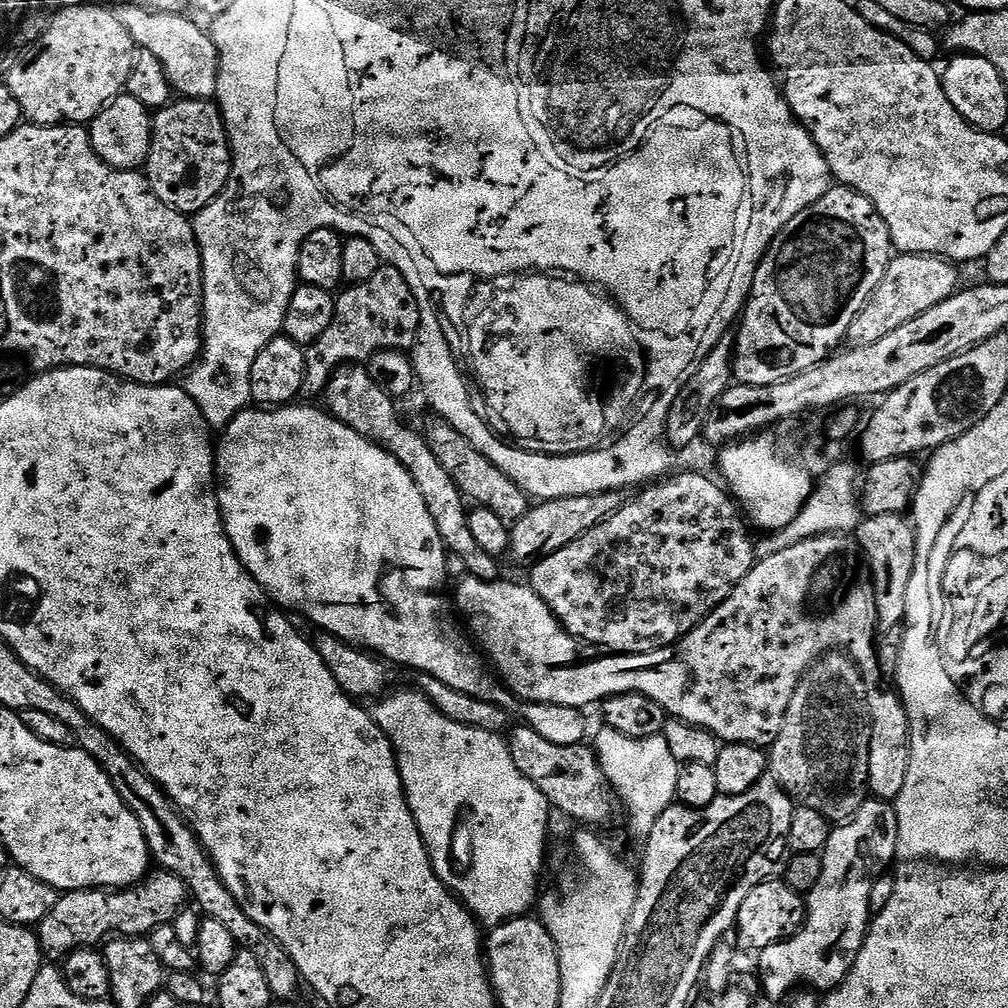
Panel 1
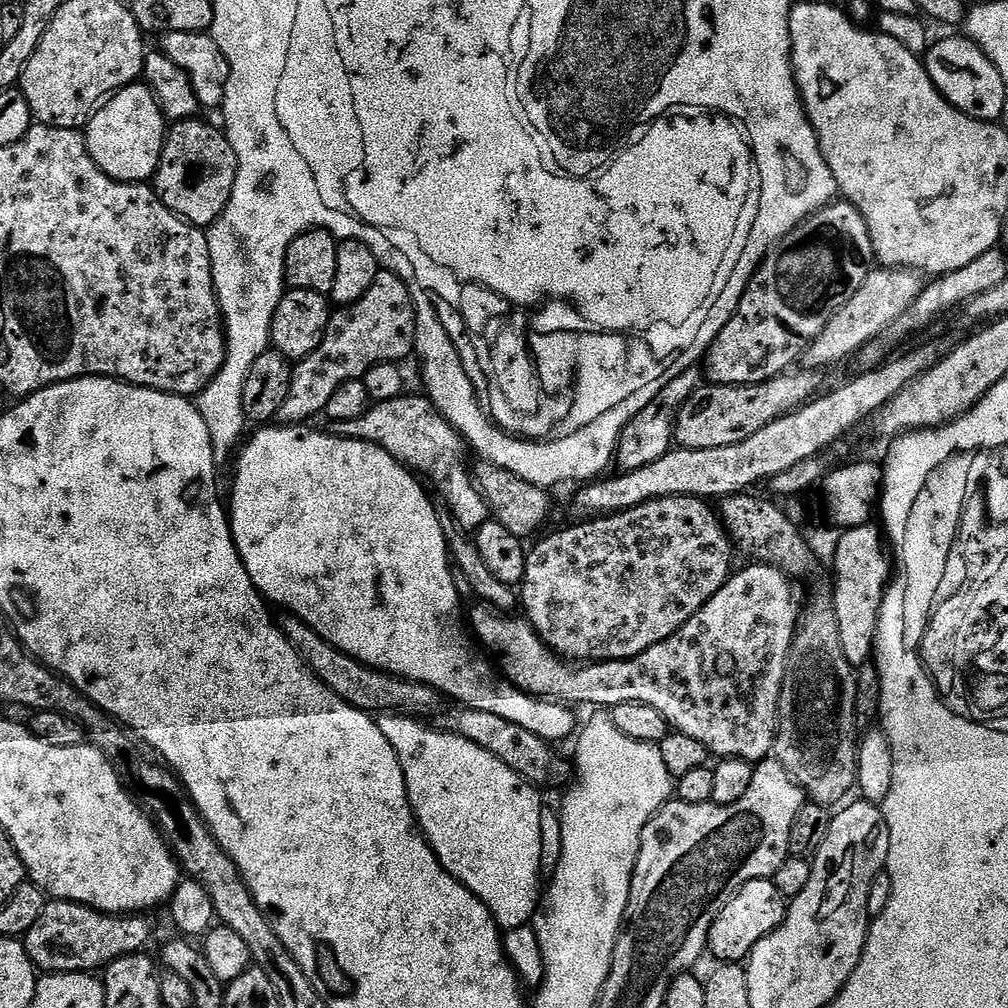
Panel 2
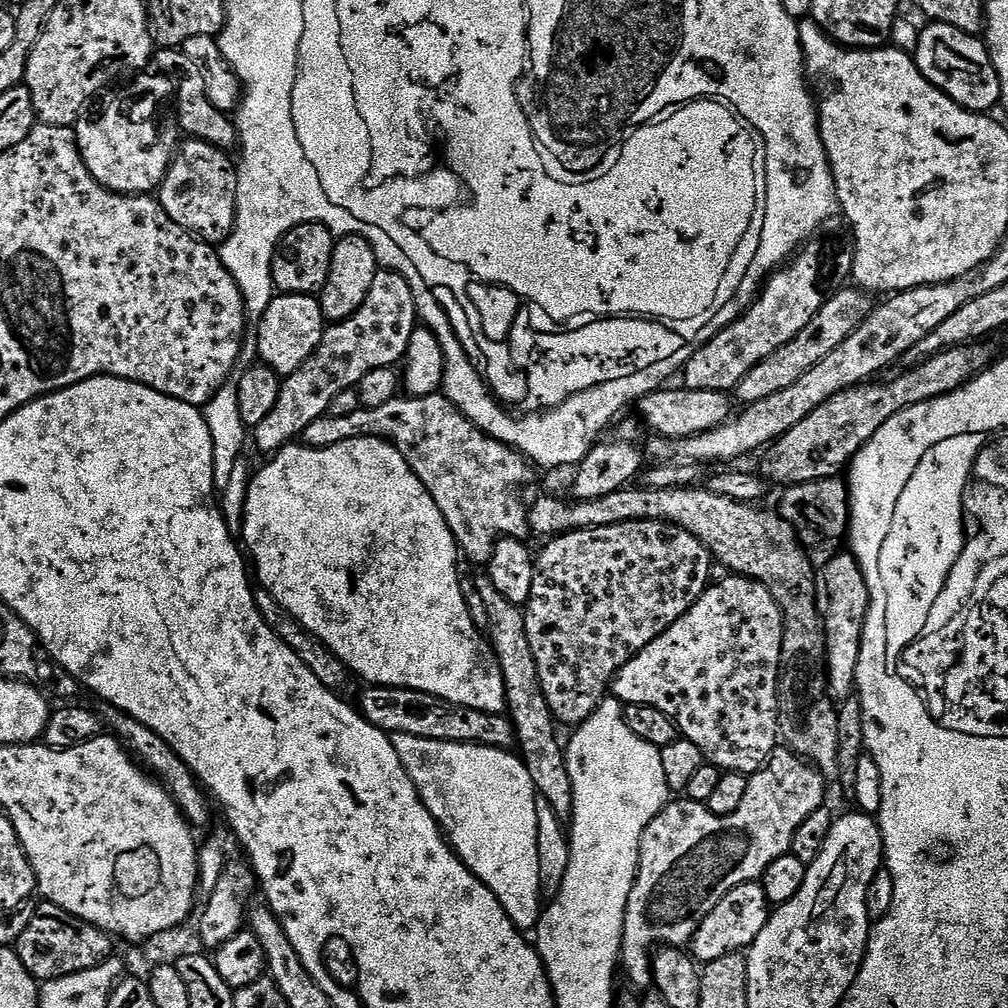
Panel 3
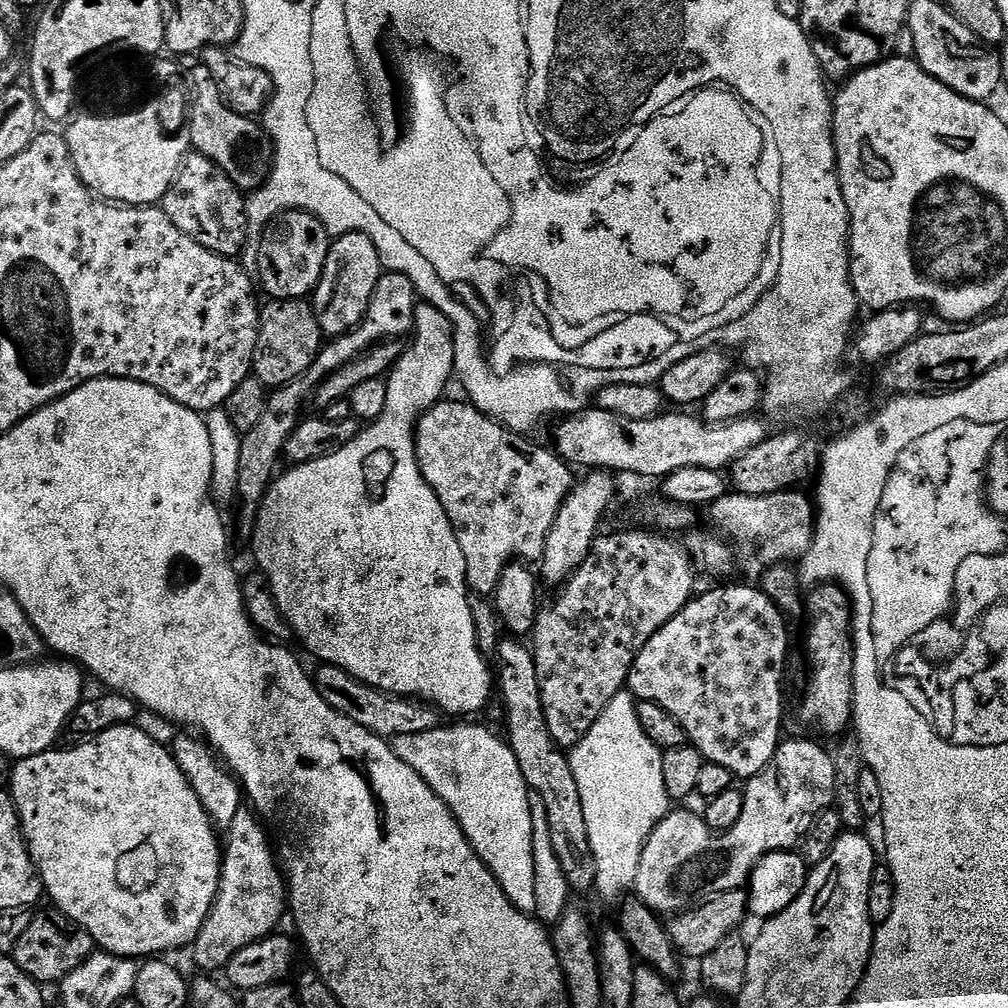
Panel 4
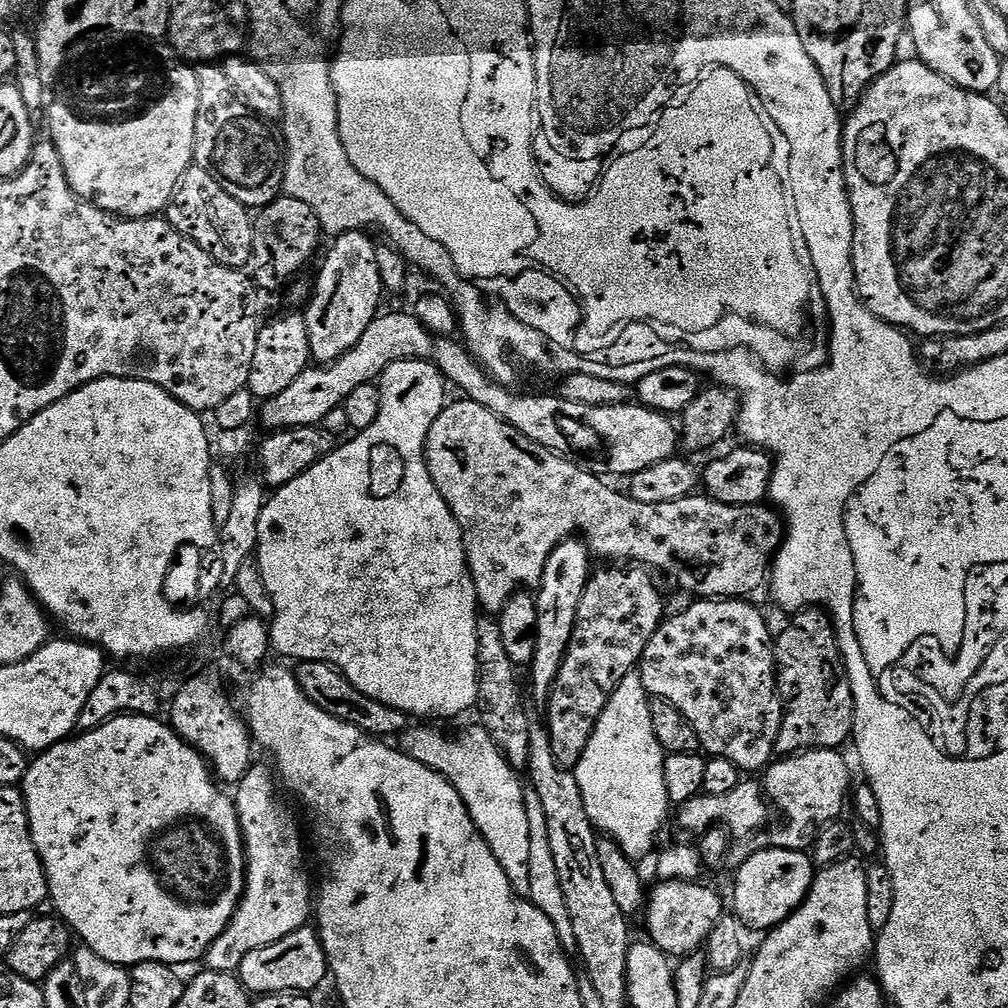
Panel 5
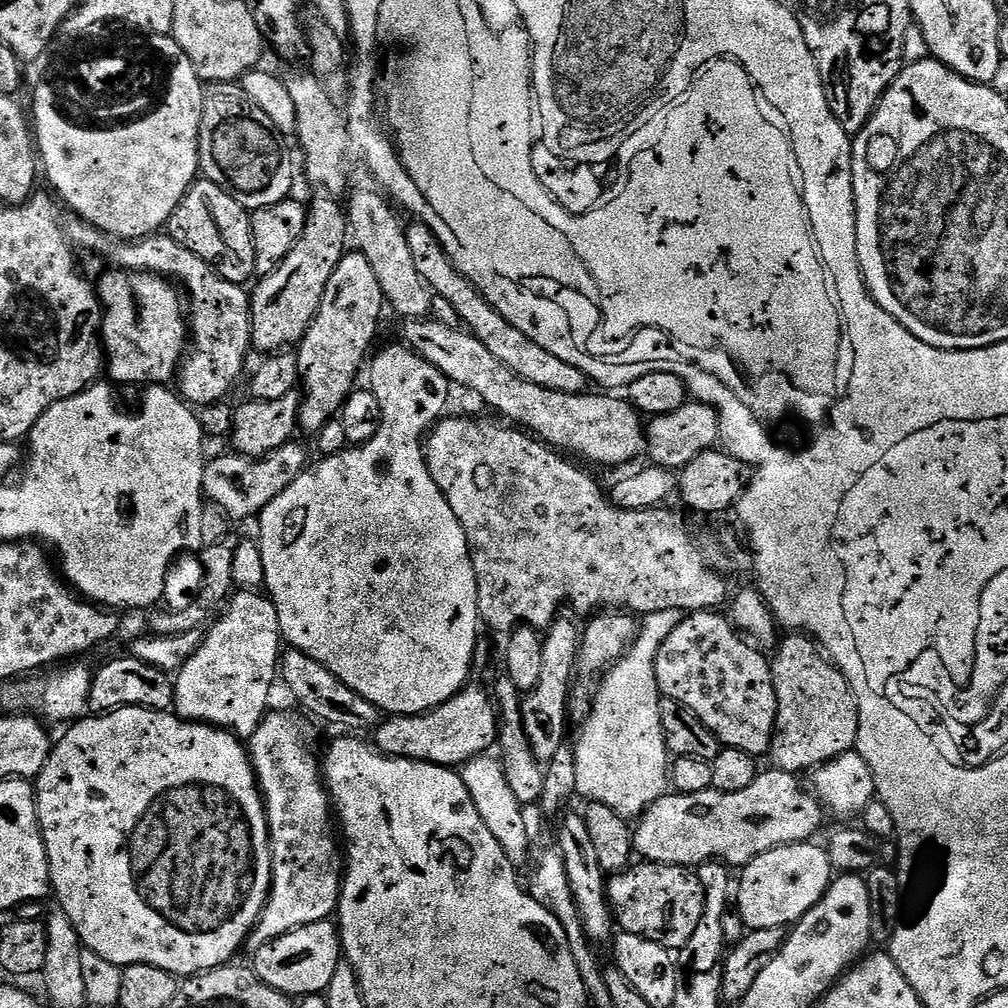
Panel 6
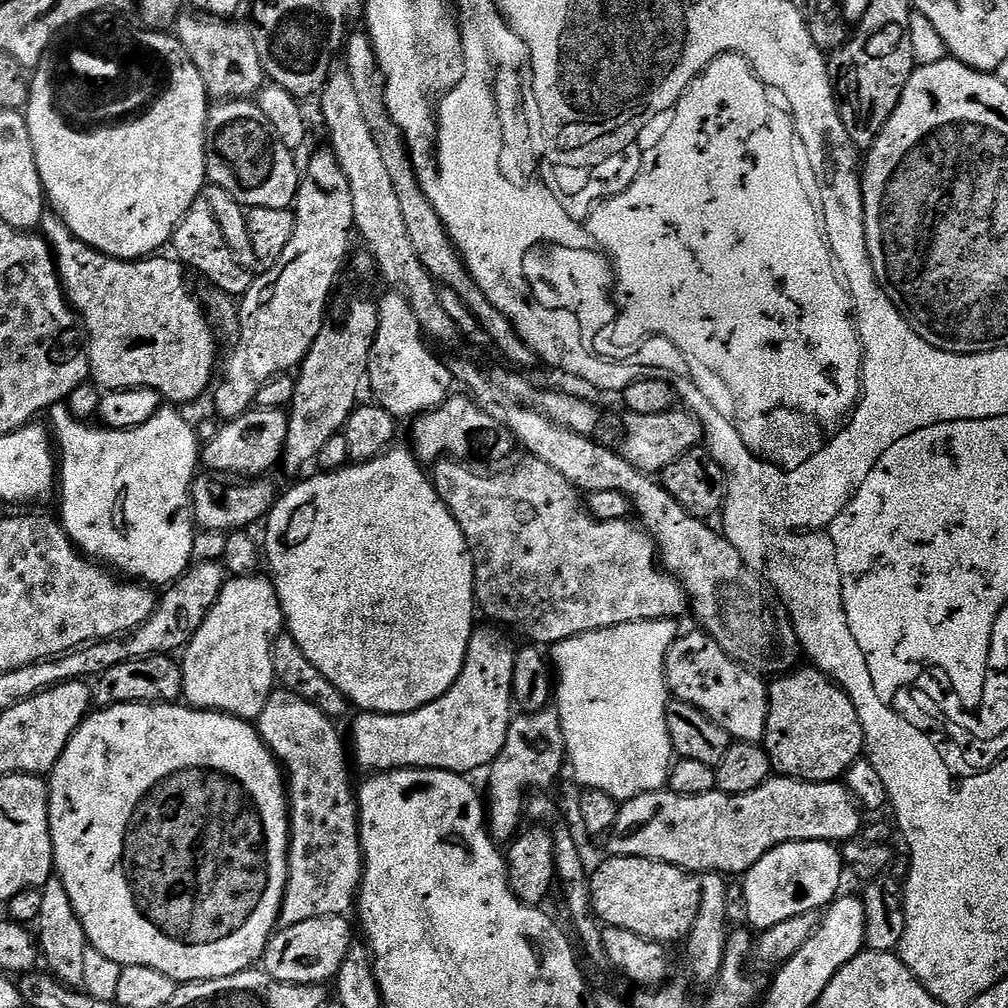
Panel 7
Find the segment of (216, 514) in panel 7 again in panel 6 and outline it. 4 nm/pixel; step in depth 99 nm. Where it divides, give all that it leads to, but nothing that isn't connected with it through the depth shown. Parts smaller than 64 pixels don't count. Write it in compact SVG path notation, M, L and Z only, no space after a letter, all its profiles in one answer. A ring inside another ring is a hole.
M297 442L278 446L270 454L259 458L242 456L235 450L228 450L225 456L216 456L207 461L202 474L204 495L209 501L226 513L229 521L248 520L259 517L282 490L286 490L309 467L308 452Z

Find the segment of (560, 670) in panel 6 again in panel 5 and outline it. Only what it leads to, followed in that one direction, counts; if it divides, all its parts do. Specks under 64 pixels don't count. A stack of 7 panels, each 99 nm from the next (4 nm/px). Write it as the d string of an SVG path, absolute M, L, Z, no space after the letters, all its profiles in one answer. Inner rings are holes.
M583 539L564 540L550 554L546 562L546 570L542 574L535 593L538 606L538 630L534 658L530 665L532 671L532 696L540 703L547 705L548 694L558 678L558 670L562 670L562 662L570 646L570 638L574 634L574 626L578 618L578 606L582 602L582 594L586 594L588 577L594 571L594 560Z

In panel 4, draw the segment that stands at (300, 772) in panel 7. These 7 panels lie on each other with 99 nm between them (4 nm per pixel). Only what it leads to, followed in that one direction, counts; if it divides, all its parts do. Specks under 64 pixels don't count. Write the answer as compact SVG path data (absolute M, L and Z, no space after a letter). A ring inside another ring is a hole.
M242 806L238 810L230 830L226 833L226 843L222 848L222 863L220 865L220 889L211 914L206 918L202 930L198 934L196 943L191 945L192 960L208 974L227 969L228 963L248 944L263 940L277 931L280 919L286 916L286 877L278 863L274 844L268 841L269 829L262 823L251 807Z

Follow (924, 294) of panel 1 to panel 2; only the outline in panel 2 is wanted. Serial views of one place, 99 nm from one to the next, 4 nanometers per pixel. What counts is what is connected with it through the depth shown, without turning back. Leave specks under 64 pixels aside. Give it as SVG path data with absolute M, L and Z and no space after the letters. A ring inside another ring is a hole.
M873 267L866 282L858 286L858 294L854 294L854 298L850 298L846 306L842 306L838 314L834 314L834 318L826 322L826 330L822 330L822 334L818 334L814 342L810 342L802 357L803 367L808 370L825 370L824 368L832 368L851 356L853 359L867 344L883 335L885 329L920 297L924 285L921 273L913 269Z

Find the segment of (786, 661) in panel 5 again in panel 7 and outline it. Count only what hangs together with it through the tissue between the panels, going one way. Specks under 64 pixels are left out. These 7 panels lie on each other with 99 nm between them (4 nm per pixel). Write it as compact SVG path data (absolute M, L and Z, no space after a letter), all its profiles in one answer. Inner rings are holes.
M815 666L797 667L791 672L785 672L777 675L775 679L768 684L768 717L766 718L766 730L764 731L764 739L762 747L767 752L770 762L772 763L773 773L788 776L792 780L809 780L815 784L827 784L836 782L847 773L848 768L855 760L861 759L862 753L865 751L864 731L862 730L862 722L858 718L858 710L854 710L854 702L844 693L844 689L835 683L832 677L827 676Z

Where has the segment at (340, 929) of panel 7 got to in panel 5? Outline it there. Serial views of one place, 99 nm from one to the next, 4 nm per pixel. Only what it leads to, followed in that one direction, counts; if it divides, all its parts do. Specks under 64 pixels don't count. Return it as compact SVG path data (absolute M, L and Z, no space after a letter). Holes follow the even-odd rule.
M305 926L294 934L286 934L286 938L270 946L262 946L262 950L250 950L250 954L242 958L238 975L244 987L252 994L274 992L312 994L324 979L326 981L329 979L330 969L319 931L315 927Z

